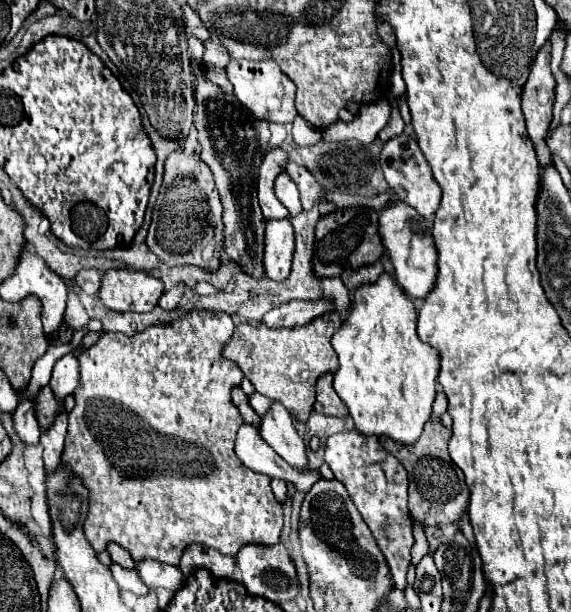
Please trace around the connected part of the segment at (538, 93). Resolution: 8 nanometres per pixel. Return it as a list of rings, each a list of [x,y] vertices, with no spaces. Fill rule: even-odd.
[[[547,41],[545,47],[537,53],[529,79],[523,87],[523,113],[527,121],[527,131],[535,143],[541,167],[553,165],[551,153],[547,151],[547,145],[543,141],[545,131],[549,129],[549,123],[553,119],[553,101],[555,101],[555,77],[551,73],[549,59],[551,59],[551,41]]]

